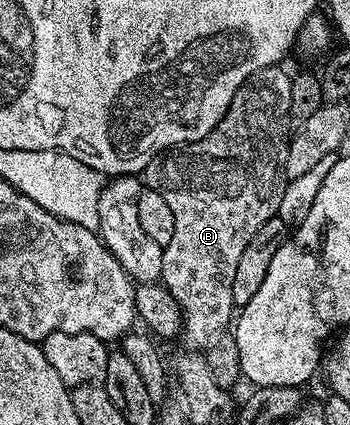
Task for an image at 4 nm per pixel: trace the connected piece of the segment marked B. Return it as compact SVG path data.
M274 66L256 72L239 86L227 114L202 140L190 144L179 144L159 153L145 167L143 180L155 189L171 206L175 214L175 234L171 242L163 246L163 270L160 283L175 298L181 311L183 337L190 349L204 350L212 340L230 327L235 316L233 303L233 283L239 258L247 250L247 242L259 234L259 226L277 215L287 183L285 167L287 150L291 139L291 82L293 76L284 72L284 67Z

